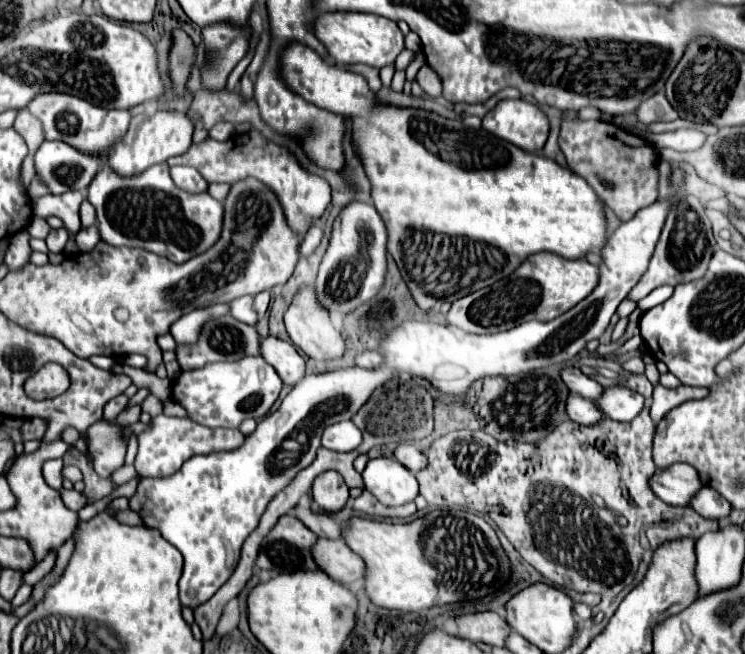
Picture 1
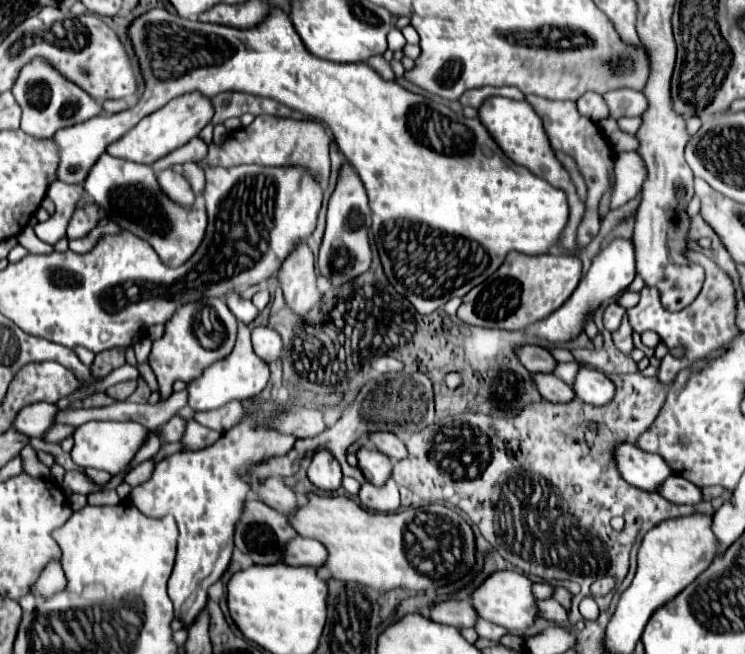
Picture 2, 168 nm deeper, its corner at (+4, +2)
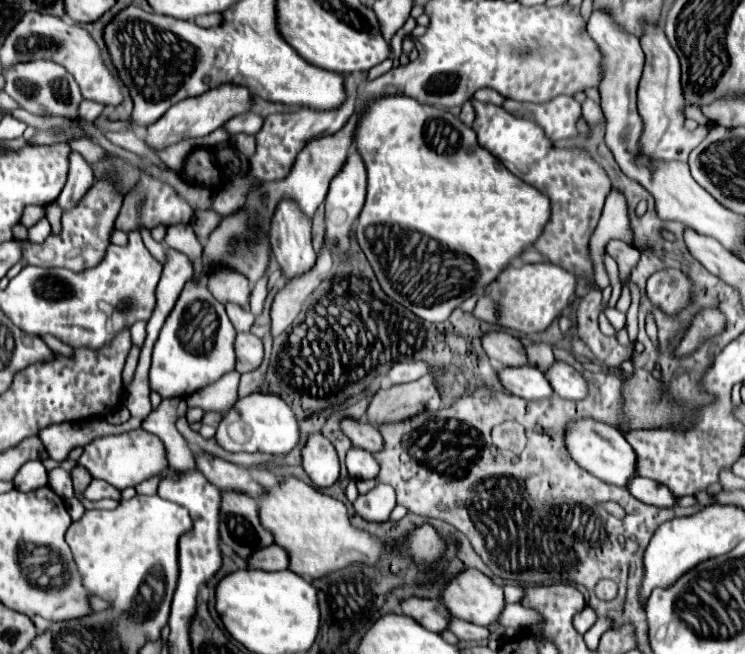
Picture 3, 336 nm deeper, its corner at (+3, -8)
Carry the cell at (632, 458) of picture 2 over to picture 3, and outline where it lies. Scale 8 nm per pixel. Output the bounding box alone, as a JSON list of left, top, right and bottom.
[566,420,636,488]

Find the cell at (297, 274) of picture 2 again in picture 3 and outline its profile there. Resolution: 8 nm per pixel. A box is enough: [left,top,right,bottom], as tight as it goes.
[272,204,316,280]

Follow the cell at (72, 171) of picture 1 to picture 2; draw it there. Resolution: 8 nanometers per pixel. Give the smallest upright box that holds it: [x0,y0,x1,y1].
[53,8,569,314]

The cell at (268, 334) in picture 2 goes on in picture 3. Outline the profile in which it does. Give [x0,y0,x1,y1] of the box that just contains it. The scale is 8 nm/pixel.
[236,334,264,372]

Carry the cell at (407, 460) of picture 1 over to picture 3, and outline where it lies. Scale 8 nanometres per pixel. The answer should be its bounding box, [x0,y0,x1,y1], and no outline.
[342,420,384,454]

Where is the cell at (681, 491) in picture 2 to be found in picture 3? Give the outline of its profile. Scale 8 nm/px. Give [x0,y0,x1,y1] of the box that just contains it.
[628,476,678,508]

